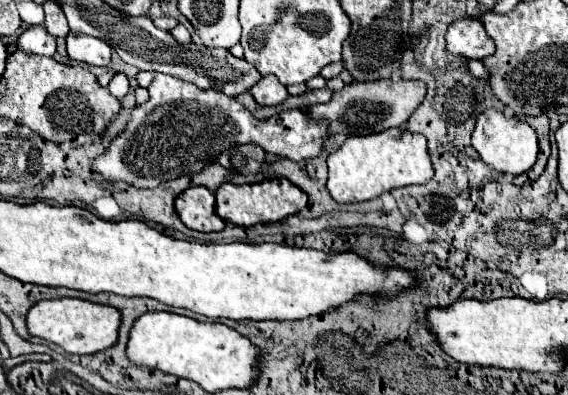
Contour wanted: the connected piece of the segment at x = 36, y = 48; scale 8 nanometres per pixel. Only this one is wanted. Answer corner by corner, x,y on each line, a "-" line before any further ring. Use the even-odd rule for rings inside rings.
35,25
35,27
25,29
17,43
21,49
25,49
29,53
47,55
47,57
51,57
55,53
55,37
49,35
43,25

